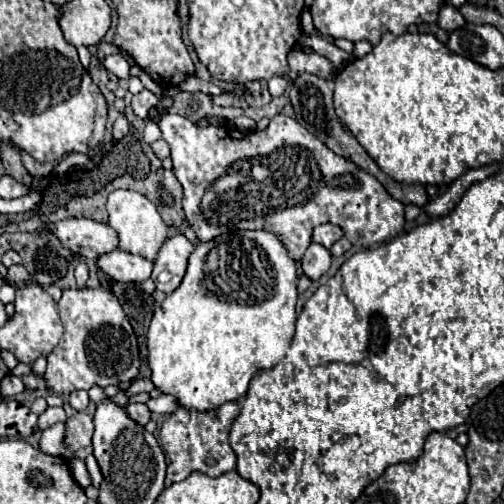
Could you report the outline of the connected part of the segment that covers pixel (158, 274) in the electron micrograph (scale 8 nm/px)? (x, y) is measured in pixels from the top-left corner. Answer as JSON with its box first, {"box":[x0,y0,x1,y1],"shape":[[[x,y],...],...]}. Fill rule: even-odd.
{"box":[151,234,195,294],"shape":[[[175,234],[165,240],[155,260],[155,268],[151,276],[157,290],[169,294],[179,288],[187,270],[187,258],[193,252],[193,248],[195,246],[183,234]]]}

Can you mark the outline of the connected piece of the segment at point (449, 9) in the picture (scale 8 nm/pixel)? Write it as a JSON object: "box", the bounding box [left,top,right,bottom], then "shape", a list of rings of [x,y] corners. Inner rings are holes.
{"box":[437,6,465,32],"shape":[[[443,6],[441,12],[439,12],[439,20],[437,20],[439,28],[447,30],[447,32],[453,32],[457,28],[461,28],[465,24],[465,18],[461,16],[461,12],[453,6]]]}

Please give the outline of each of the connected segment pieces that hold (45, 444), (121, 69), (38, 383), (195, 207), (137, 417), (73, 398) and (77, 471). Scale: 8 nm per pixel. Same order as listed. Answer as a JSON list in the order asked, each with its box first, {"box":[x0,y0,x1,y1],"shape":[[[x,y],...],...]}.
[{"box":[39,422,73,460],"shape":[[[65,422],[45,428],[41,434],[39,446],[49,456],[61,456],[65,460],[73,458],[73,452],[69,452],[69,448],[65,448]]]},{"box":[103,54,129,78],"shape":[[[113,54],[113,56],[107,56],[103,60],[103,66],[113,72],[117,78],[129,78],[129,62],[125,56],[121,54]]]},{"box":[20,373,46,390],"shape":[[[30,373],[20,377],[25,384],[25,387],[29,390],[42,389],[46,387],[46,382],[43,377]]]},{"box":[159,114,403,260],"shape":[[[165,114],[159,120],[163,138],[171,146],[173,170],[183,186],[183,212],[189,226],[201,242],[209,242],[229,230],[269,230],[283,236],[291,258],[301,260],[311,244],[315,226],[331,222],[341,226],[353,246],[373,246],[395,238],[403,224],[403,204],[393,200],[387,190],[355,164],[333,154],[317,136],[305,130],[297,120],[277,114],[265,132],[239,132],[235,128],[199,128],[179,114]]]},{"box":[127,404,151,426],"shape":[[[129,404],[127,414],[141,426],[145,426],[151,420],[151,410],[147,408],[147,404]]]},{"box":[69,390,89,410],"shape":[[[75,390],[71,396],[69,396],[69,404],[75,408],[75,410],[85,410],[87,404],[89,404],[89,396],[85,390]]]},{"box":[69,458,91,488],"shape":[[[73,458],[73,460],[69,462],[69,468],[71,468],[71,474],[73,474],[73,478],[77,480],[77,484],[79,484],[81,488],[89,488],[89,486],[91,486],[91,476],[89,476],[83,460]]]}]

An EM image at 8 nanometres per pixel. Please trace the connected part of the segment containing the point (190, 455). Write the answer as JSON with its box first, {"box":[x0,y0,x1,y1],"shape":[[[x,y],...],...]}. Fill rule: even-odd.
{"box":[161,402,241,484],"shape":[[[225,402],[213,410],[205,410],[205,412],[197,412],[197,410],[187,410],[187,408],[179,408],[175,410],[169,420],[165,420],[165,424],[161,426],[161,446],[167,454],[167,478],[165,484],[173,484],[173,482],[181,482],[185,480],[189,474],[193,472],[203,472],[207,476],[221,476],[229,470],[237,468],[237,456],[231,450],[227,436],[231,430],[233,420],[239,416],[241,408],[235,402]],[[207,458],[215,458],[217,464],[215,466],[207,466],[205,460]]]}

